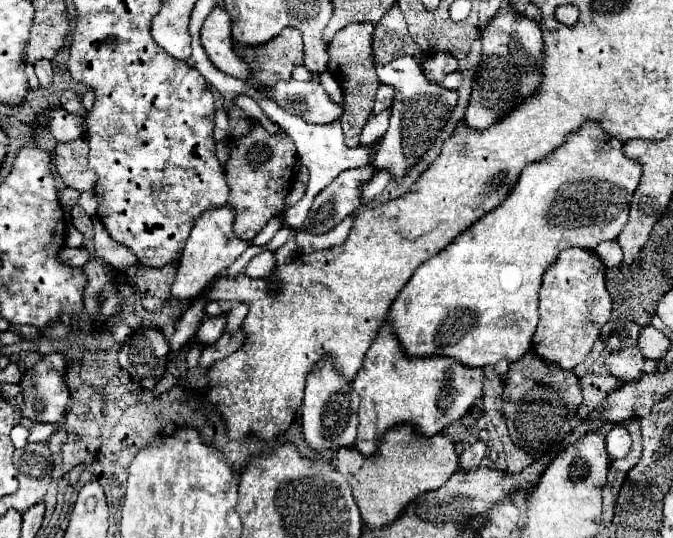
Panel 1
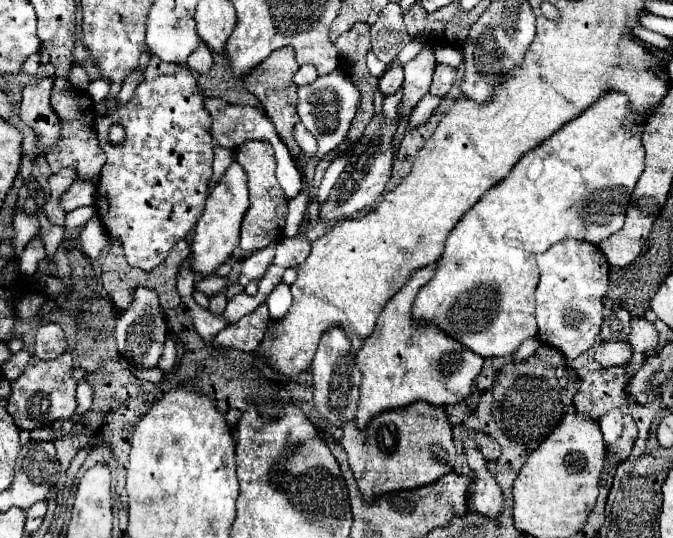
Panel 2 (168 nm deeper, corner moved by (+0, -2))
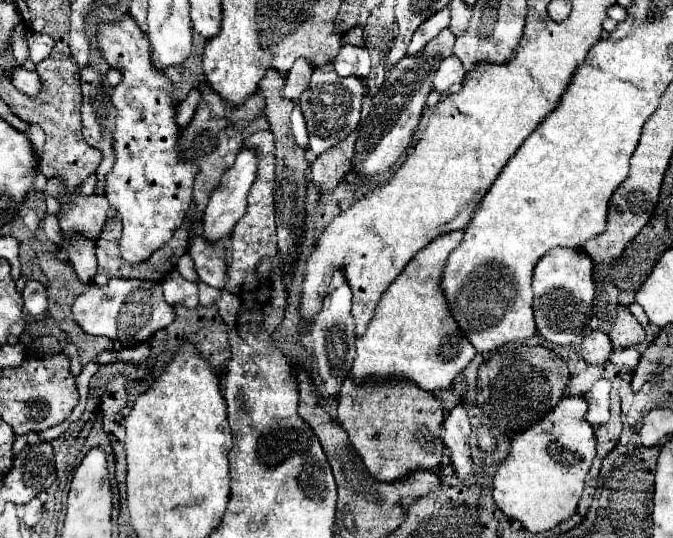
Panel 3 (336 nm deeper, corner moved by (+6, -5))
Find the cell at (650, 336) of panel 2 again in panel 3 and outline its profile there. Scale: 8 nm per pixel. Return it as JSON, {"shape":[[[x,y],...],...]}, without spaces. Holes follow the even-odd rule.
{"shape":[[[620,305],[616,321],[614,321],[612,331],[610,331],[610,339],[612,339],[612,345],[616,349],[626,349],[626,347],[634,347],[634,345],[644,343],[646,331],[638,323],[638,319],[628,311],[628,307]]]}

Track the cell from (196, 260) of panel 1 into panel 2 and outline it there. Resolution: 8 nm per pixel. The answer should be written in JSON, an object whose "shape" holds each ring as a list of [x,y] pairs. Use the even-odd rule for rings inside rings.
{"shape":[[[234,160],[226,174],[220,178],[220,182],[214,186],[206,200],[206,210],[200,216],[194,238],[192,238],[192,268],[194,272],[202,276],[210,276],[220,264],[224,264],[232,252],[238,246],[240,236],[240,224],[242,216],[248,210],[248,174],[244,174],[244,168]]]}

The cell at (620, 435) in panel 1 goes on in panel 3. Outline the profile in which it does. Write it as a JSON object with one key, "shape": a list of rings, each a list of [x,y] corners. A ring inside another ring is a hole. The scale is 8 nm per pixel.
{"shape":[[[598,379],[592,385],[590,395],[586,395],[586,401],[588,401],[586,421],[594,429],[602,427],[610,419],[610,389],[612,389],[612,383],[608,379]]]}

